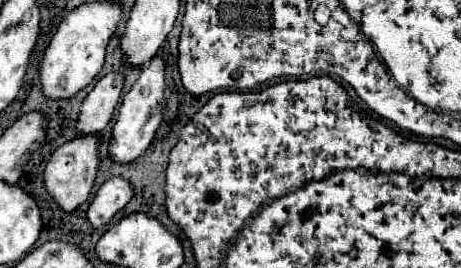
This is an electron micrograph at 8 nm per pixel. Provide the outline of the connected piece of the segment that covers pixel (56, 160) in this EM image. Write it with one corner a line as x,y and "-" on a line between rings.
81,136
75,138
63,146
59,146
49,164
45,166
43,172
43,186
49,192
49,196
57,202
57,206
63,212
73,212
77,210
83,202
87,202
93,182
95,182
95,174
97,174
97,164
99,164
99,156
97,156
97,148
99,148
99,140
97,136

